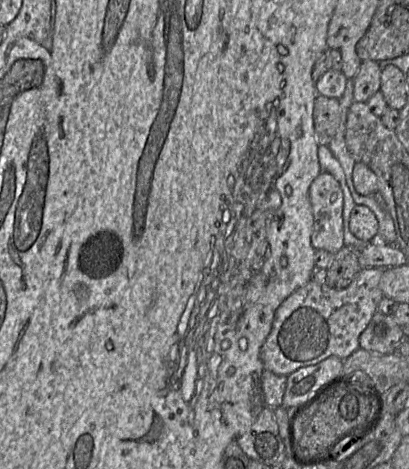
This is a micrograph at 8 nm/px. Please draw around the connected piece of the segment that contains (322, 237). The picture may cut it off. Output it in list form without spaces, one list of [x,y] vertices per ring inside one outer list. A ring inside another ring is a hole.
[[[321,171],[309,187],[309,199],[314,218],[311,244],[315,250],[336,254],[344,246],[344,200],[339,182]]]

